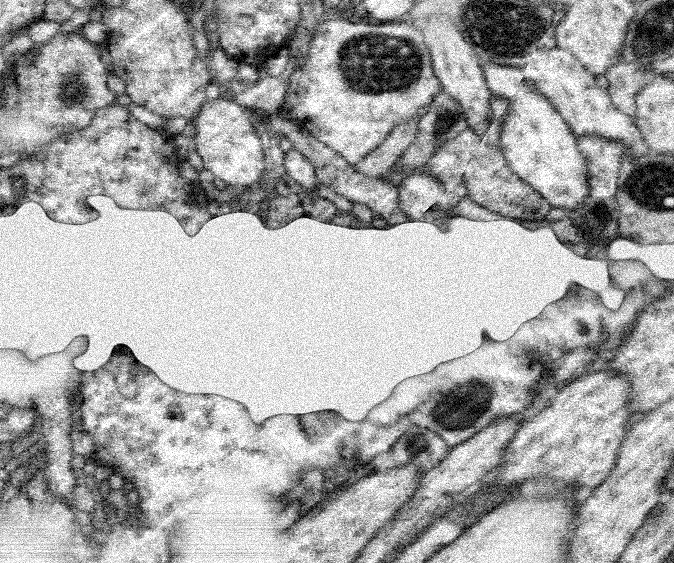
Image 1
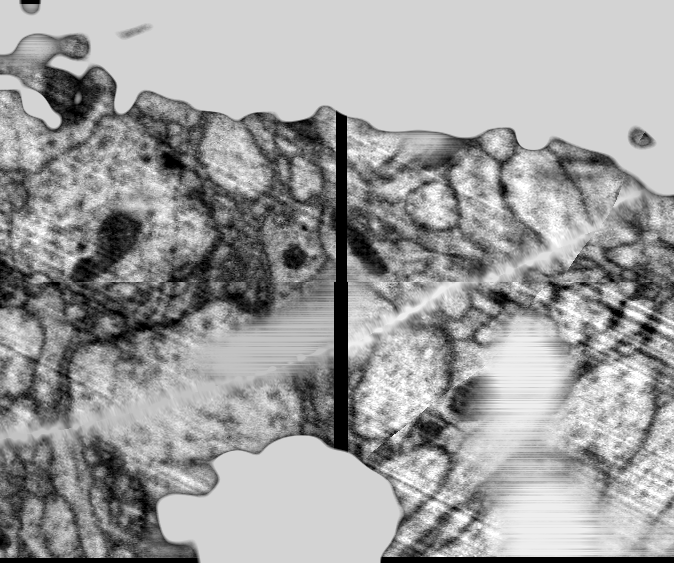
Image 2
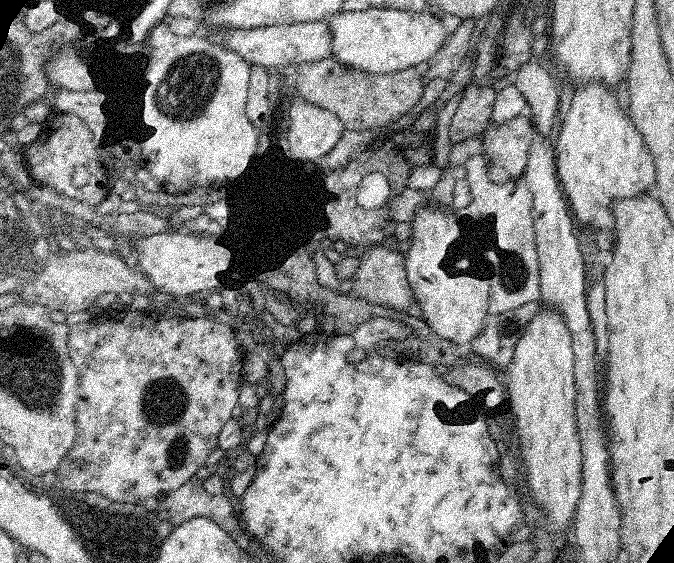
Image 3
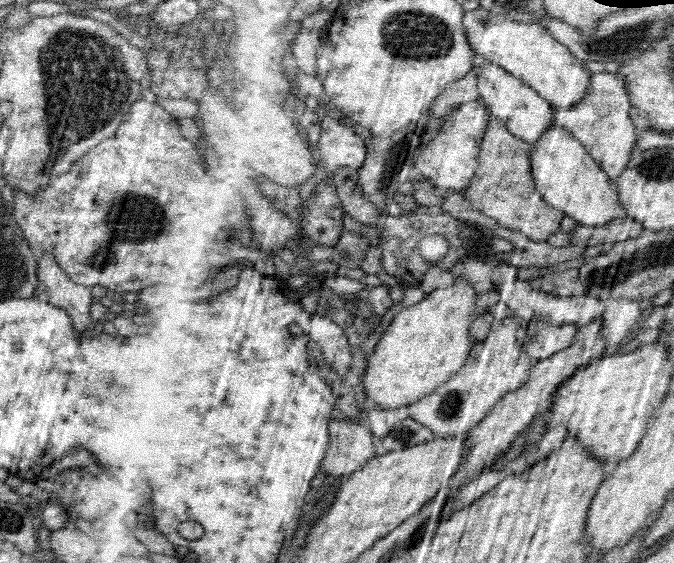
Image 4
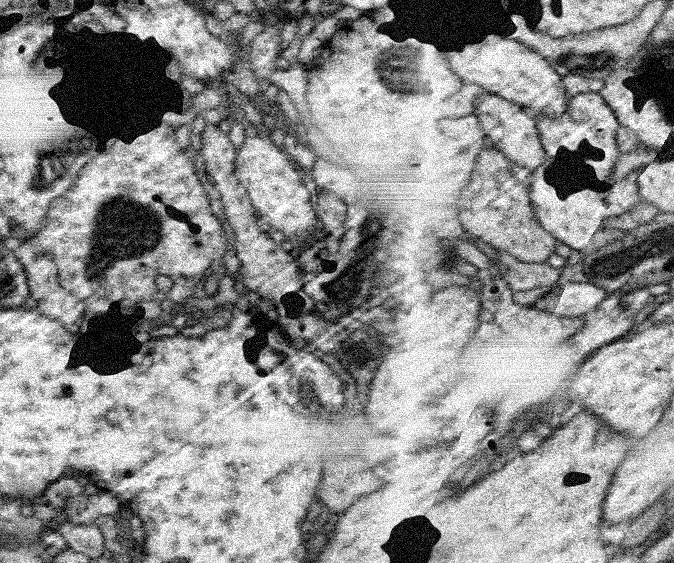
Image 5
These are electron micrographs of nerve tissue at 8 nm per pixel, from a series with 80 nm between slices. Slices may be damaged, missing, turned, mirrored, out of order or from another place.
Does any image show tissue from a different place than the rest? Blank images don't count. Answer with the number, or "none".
none

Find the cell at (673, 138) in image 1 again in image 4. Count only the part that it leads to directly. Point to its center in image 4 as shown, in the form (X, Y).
(667, 83)

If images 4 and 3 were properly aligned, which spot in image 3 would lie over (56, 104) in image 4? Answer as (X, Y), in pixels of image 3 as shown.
(22, 400)

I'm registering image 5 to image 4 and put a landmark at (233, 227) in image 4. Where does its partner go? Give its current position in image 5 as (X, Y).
(226, 262)

